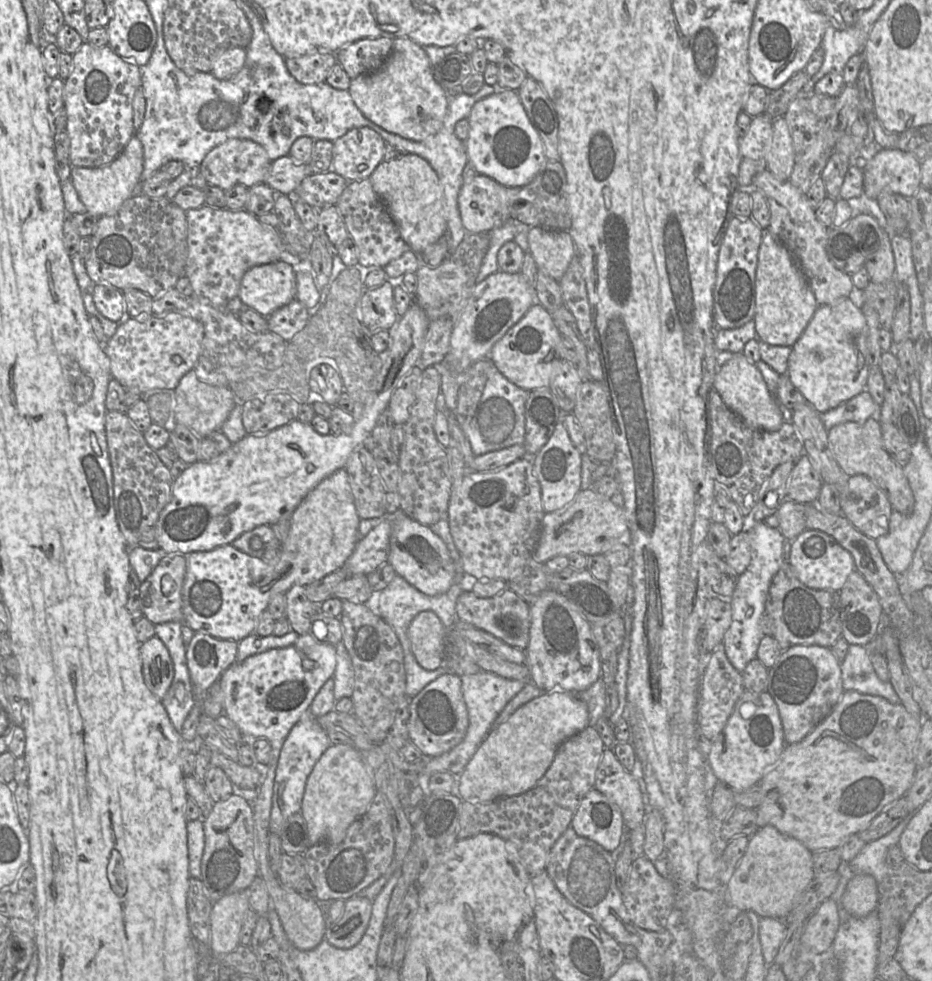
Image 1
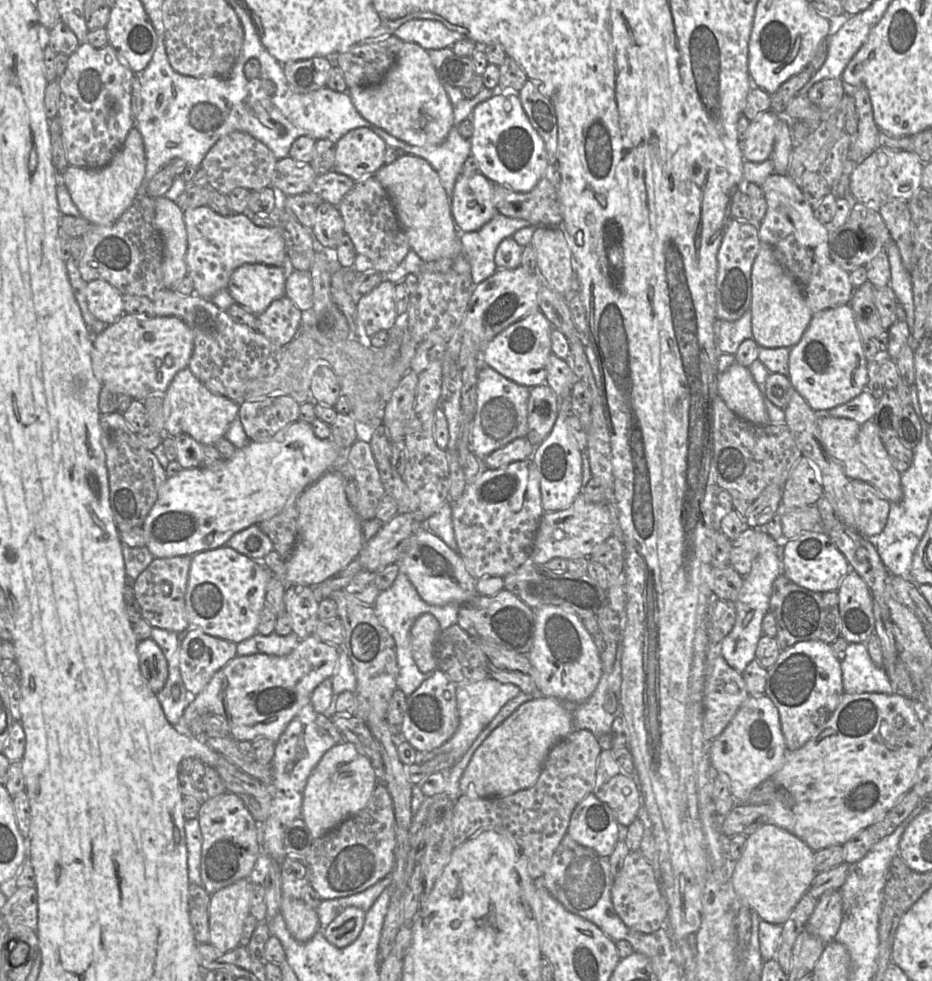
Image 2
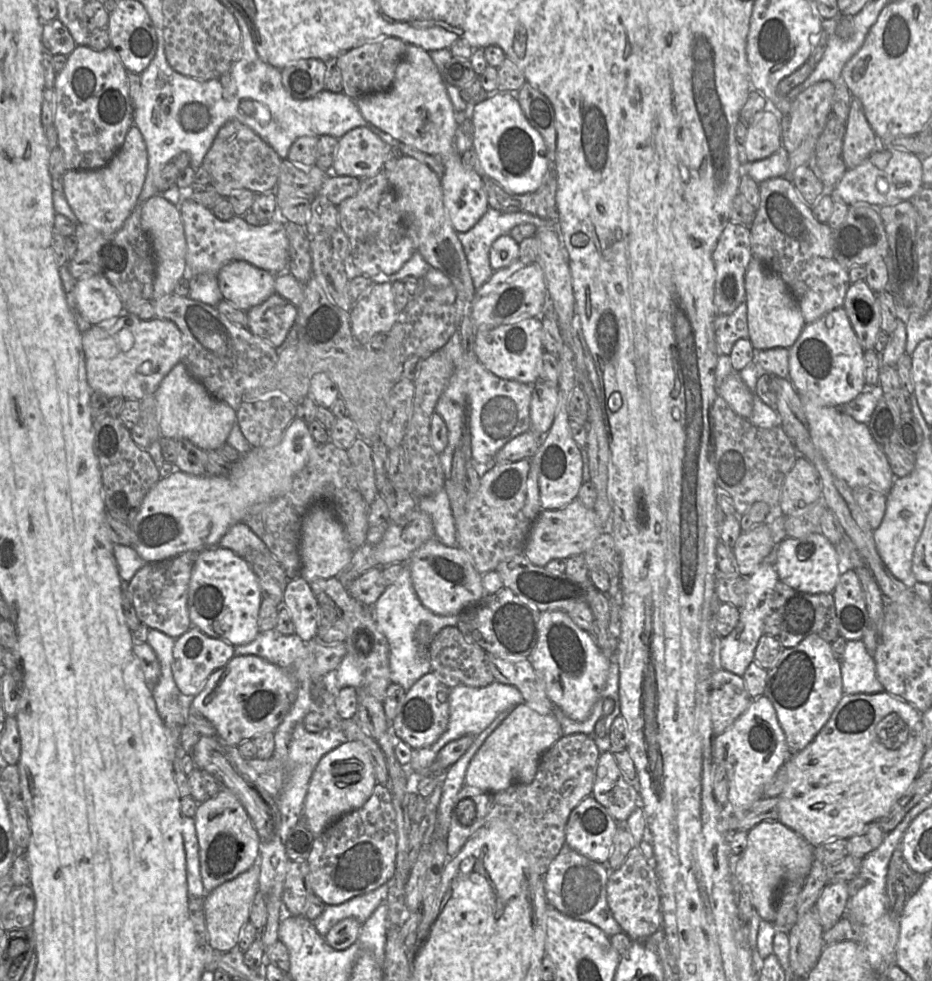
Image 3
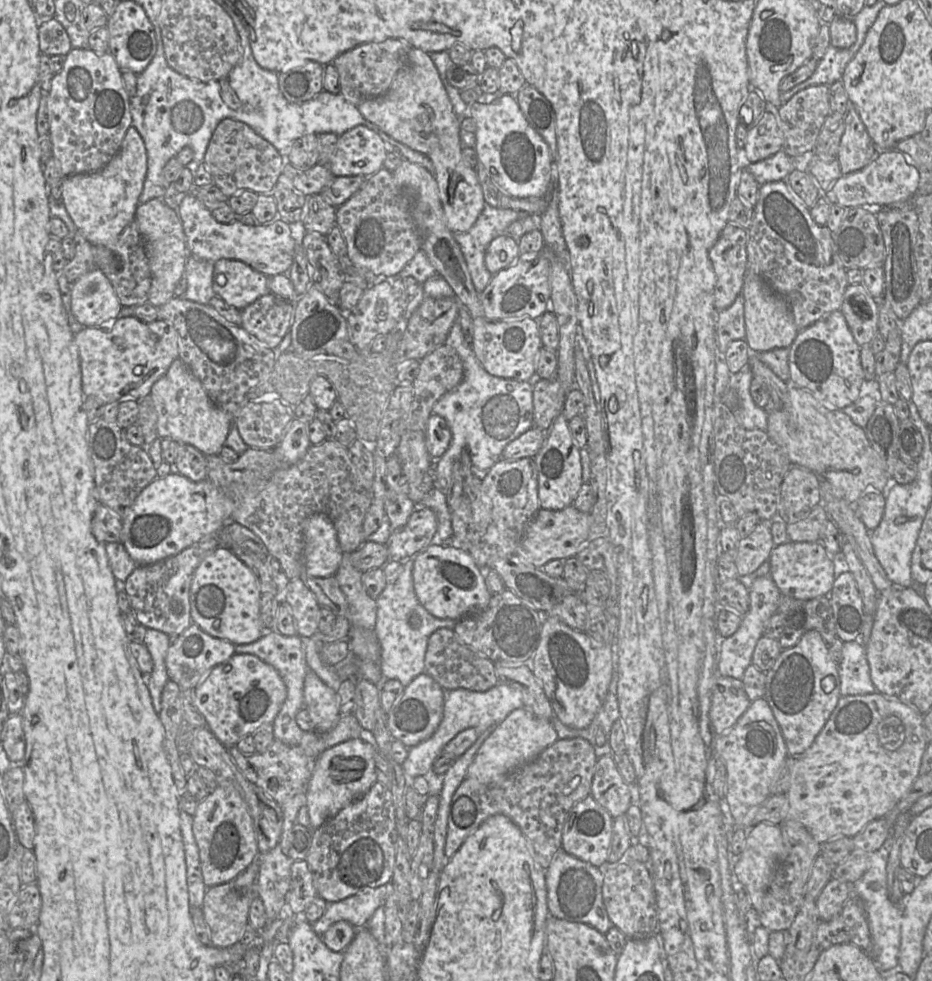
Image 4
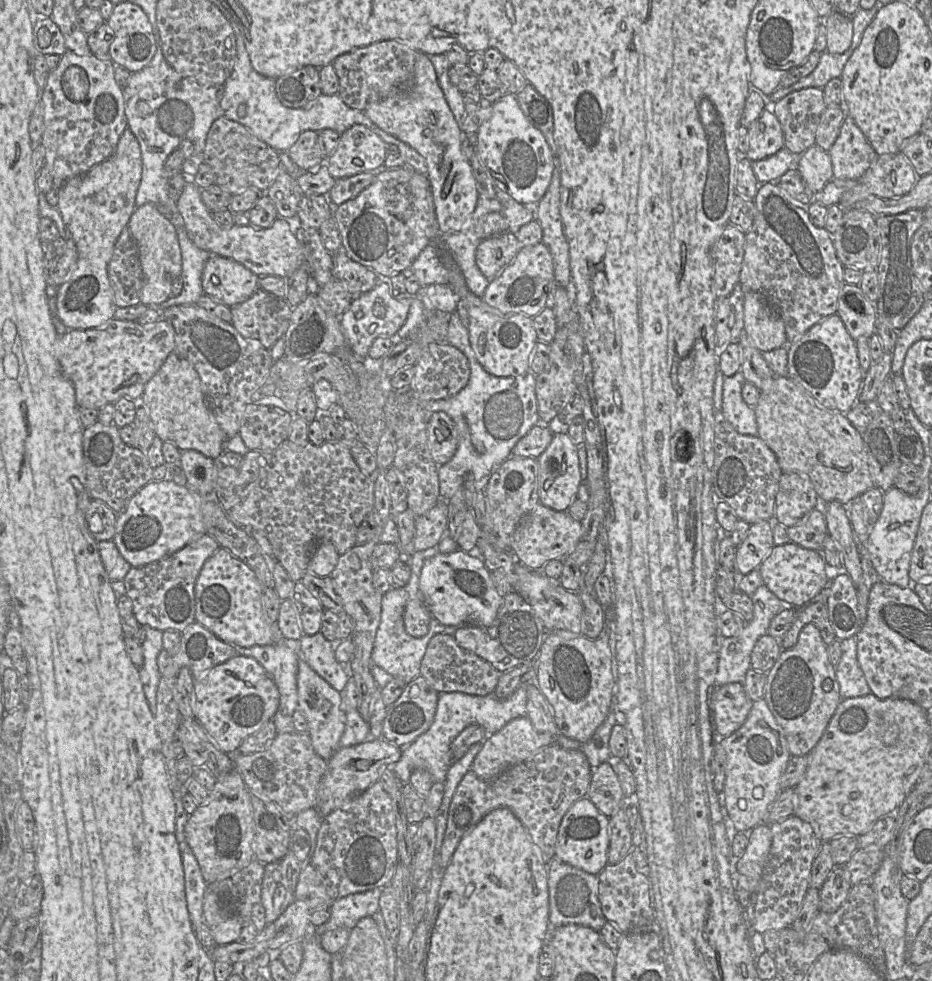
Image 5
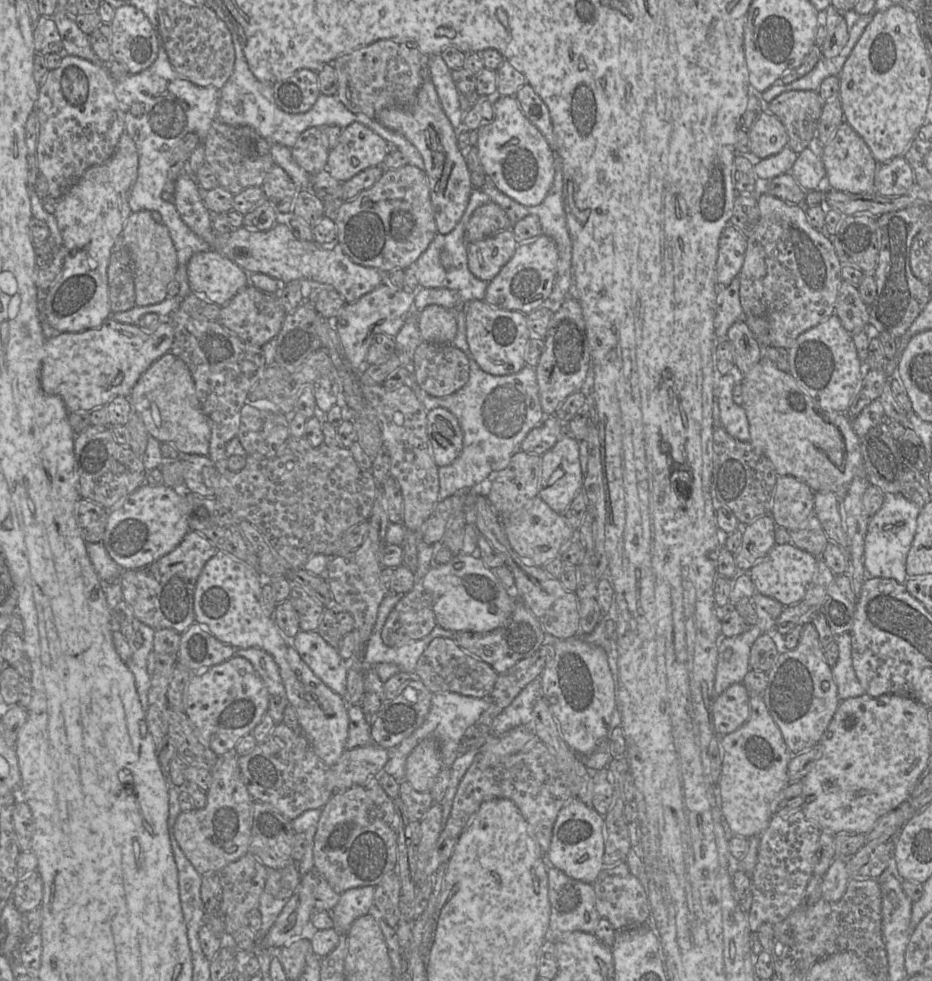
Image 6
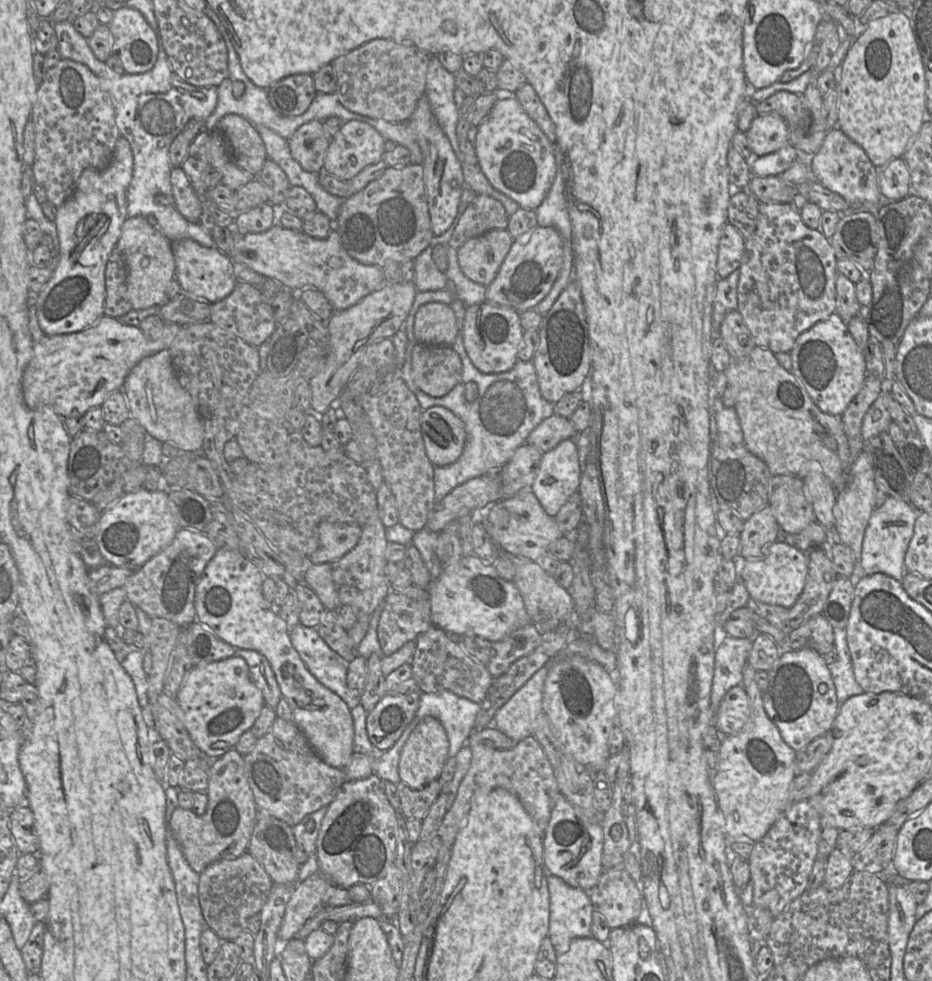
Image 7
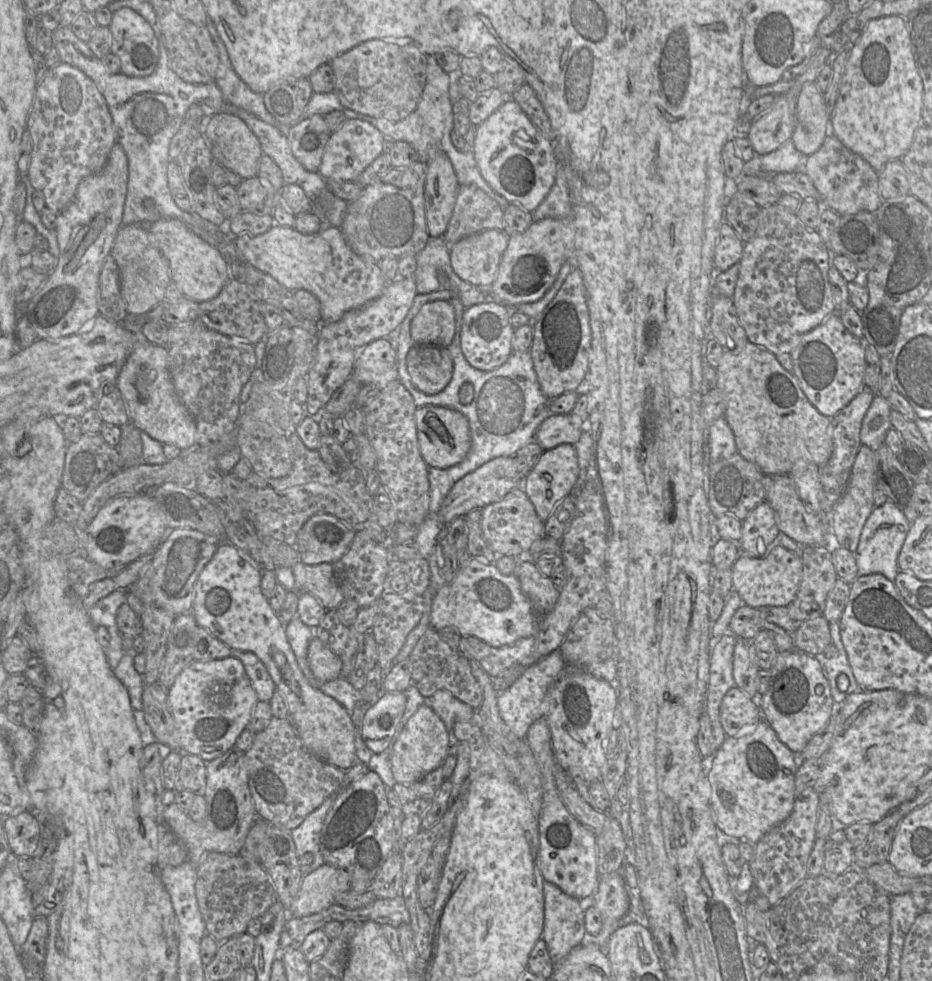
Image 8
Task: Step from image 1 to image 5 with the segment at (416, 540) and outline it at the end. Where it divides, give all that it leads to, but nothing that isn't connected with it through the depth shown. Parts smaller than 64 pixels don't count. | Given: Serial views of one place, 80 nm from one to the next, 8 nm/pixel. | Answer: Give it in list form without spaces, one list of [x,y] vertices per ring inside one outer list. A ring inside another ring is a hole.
[[[460,548],[447,554],[437,552],[425,560],[419,577],[419,591],[432,617],[443,625],[456,627],[467,624],[491,626],[503,601],[483,559]]]

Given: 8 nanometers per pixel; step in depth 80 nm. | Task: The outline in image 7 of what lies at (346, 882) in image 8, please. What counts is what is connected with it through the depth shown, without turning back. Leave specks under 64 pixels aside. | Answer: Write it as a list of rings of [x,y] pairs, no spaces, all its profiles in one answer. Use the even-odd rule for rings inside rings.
[[[315,873],[298,881],[288,901],[277,936],[278,940],[290,941],[305,922],[324,906],[323,897],[330,884],[321,873]]]

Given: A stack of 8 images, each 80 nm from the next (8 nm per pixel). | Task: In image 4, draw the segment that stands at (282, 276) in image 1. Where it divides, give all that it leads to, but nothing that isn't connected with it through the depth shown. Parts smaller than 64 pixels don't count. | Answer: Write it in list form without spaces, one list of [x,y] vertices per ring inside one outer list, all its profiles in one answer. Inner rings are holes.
[[[235,259],[214,263],[213,291],[228,305],[242,310],[268,293],[268,276]]]

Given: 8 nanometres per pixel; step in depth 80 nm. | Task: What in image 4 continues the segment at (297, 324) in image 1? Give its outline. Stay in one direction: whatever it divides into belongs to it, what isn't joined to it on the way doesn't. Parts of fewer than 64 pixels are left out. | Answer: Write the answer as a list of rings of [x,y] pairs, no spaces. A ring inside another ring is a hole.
[[[268,292],[241,310],[240,326],[260,344],[276,349],[289,332],[294,303]]]

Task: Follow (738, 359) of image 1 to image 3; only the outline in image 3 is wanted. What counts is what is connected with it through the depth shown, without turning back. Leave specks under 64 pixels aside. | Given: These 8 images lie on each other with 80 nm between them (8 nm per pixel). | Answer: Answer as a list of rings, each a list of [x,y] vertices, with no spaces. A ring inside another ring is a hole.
[[[732,371],[725,378],[717,394],[721,396],[739,416],[747,419],[751,415],[753,394],[745,385],[738,372]]]

